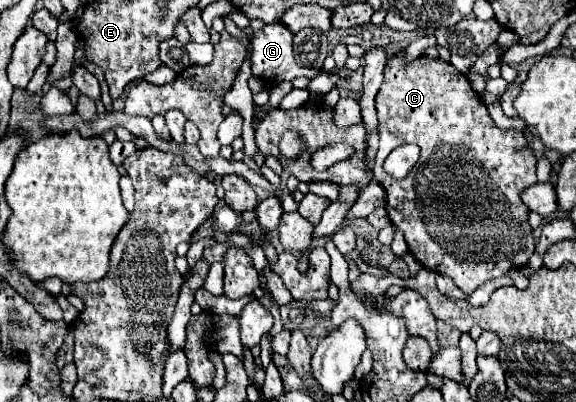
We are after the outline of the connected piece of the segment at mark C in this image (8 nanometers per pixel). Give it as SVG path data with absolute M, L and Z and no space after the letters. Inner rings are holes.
M403 50L387 60L385 80L375 98L375 106L379 118L379 150L373 174L385 188L385 210L389 220L403 234L409 252L417 258L417 262L431 272L449 276L465 294L471 294L487 280L525 266L535 250L535 240L529 226L529 208L521 202L521 192L537 182L537 158L523 132L499 130L493 124L481 96L471 88L469 80L453 68L453 64L429 56L419 56L413 62L405 62ZM403 142L415 142L421 148L419 162L403 180L381 178L385 158ZM493 192L499 194L497 202L491 198Z

